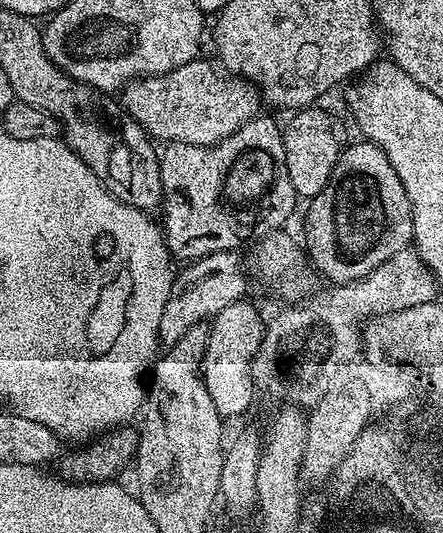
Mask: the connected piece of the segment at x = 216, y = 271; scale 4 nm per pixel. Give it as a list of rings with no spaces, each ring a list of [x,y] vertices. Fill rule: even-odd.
[[[224,250],[208,254],[188,263],[189,270],[178,273],[173,279],[170,298],[159,324],[160,341],[166,347],[173,346],[193,326],[208,323],[227,304],[235,304],[246,297],[245,274],[241,271],[241,262],[236,253]]]

